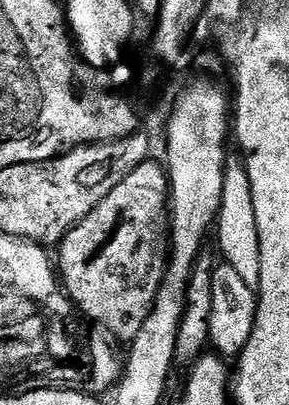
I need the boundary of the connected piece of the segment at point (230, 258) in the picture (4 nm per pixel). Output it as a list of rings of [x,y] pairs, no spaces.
[[[227,155],[224,166],[224,190],[220,194],[220,210],[216,221],[218,248],[222,251],[221,259],[240,274],[241,279],[250,288],[260,286],[260,230],[256,230],[256,206],[252,206],[252,182],[248,182],[248,170],[241,155]]]

